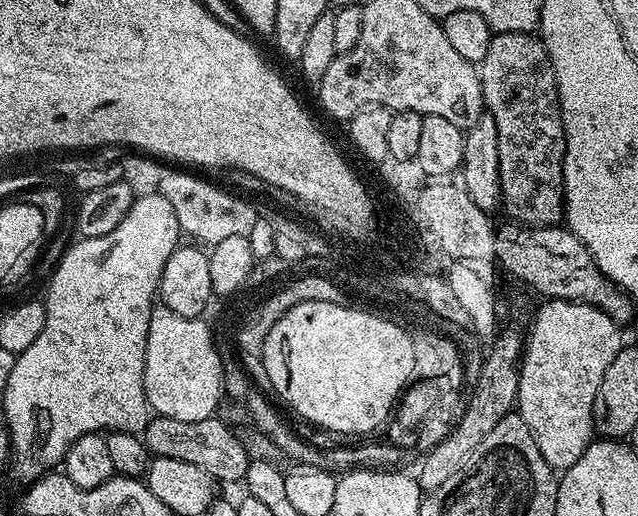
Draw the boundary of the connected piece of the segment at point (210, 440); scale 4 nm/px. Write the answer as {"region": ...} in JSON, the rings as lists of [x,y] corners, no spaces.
{"region":[[[162,416],[150,417],[143,435],[145,447],[149,449],[150,455],[158,458],[171,456],[171,460],[196,464],[218,483],[240,483],[249,467],[251,454],[245,451],[245,446],[237,439],[236,432],[227,423],[220,422],[218,418],[212,416],[205,420],[182,421]]]}

